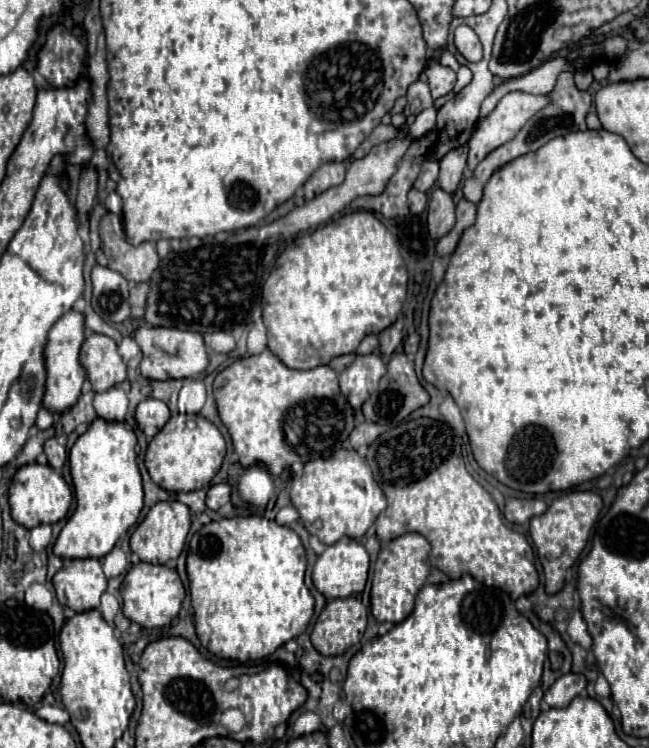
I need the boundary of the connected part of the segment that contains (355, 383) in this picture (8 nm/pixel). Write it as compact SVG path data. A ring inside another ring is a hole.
M379 354L357 356L355 362L339 376L343 396L353 408L361 408L371 392L375 392L375 388L379 386L379 380L385 376L385 372L387 368Z

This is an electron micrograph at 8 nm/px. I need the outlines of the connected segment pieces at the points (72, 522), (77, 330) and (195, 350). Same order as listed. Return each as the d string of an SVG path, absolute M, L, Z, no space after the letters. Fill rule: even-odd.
M95 418L87 432L77 438L69 452L69 468L77 508L63 526L53 552L61 558L103 558L115 542L137 522L143 508L143 484L135 456L137 436L125 422Z
M75 310L63 314L47 334L47 344L45 344L45 352L43 352L45 372L47 372L43 408L47 408L53 414L63 414L65 410L73 408L77 398L81 396L85 372L79 364L79 350L81 350L83 340L85 340L85 336L83 336L83 314L79 314Z
M139 328L135 332L135 342L141 348L141 374L149 380L171 380L171 378L197 378L209 366L207 346L203 336L197 332L187 332L179 328Z

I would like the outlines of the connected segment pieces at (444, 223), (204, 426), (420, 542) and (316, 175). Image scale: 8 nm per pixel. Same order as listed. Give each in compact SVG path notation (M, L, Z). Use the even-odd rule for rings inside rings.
M435 186L431 192L429 210L427 210L429 236L433 240L439 240L453 228L453 224L455 224L455 202L453 202L451 194L447 194L439 186Z
M177 414L155 434L145 454L145 466L155 484L171 492L191 492L207 488L225 458L225 440L215 424L195 414Z
M417 532L403 534L391 540L385 548L381 548L377 564L373 568L373 586L371 586L371 612L377 622L403 622L415 602L415 594L427 580L429 574L429 542L425 536ZM373 594L375 594L375 608L373 608Z
M327 162L327 164L319 166L303 186L305 200L311 200L311 198L319 196L321 192L325 192L331 186L339 186L343 182L343 178L345 178L345 166L343 164Z

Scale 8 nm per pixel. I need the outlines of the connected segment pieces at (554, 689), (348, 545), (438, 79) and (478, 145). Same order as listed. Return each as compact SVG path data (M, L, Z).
M563 674L555 680L555 684L545 692L543 700L551 708L563 708L567 706L575 696L579 696L587 686L587 680L583 674Z
M341 538L337 544L327 546L325 552L317 558L313 566L313 584L315 588L329 600L329 598L347 598L355 592L363 592L369 572L369 554L365 546L351 538Z
M429 58L423 72L427 74L427 82L429 82L433 98L445 96L447 92L453 90L453 86L455 86L455 72L449 66L443 66L443 64L439 64L439 60Z
M509 92L507 96L503 96L499 100L499 104L495 106L495 110L477 124L477 128L469 140L467 172L473 172L475 166L479 164L479 160L483 160L483 156L493 152L495 148L499 148L499 144L505 144L507 140L511 140L511 136L515 136L515 132L519 132L519 128L523 128L523 124L547 104L549 104L547 96L535 96L535 94L527 94L527 92Z

